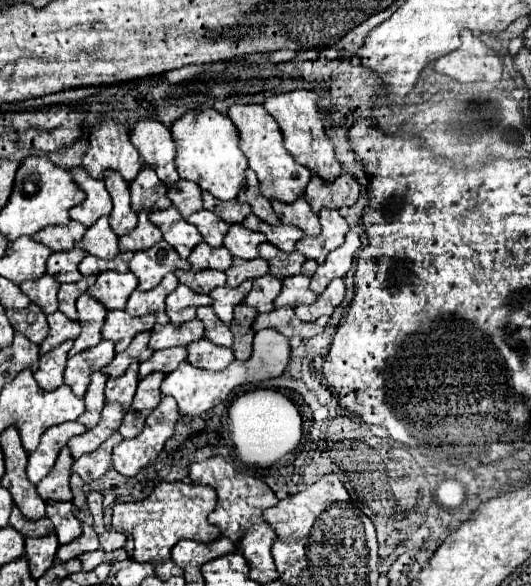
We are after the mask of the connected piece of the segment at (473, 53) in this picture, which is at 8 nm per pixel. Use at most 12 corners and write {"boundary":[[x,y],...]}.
{"boundary":[[470,31],[434,71],[460,83],[500,81],[502,63]]}

